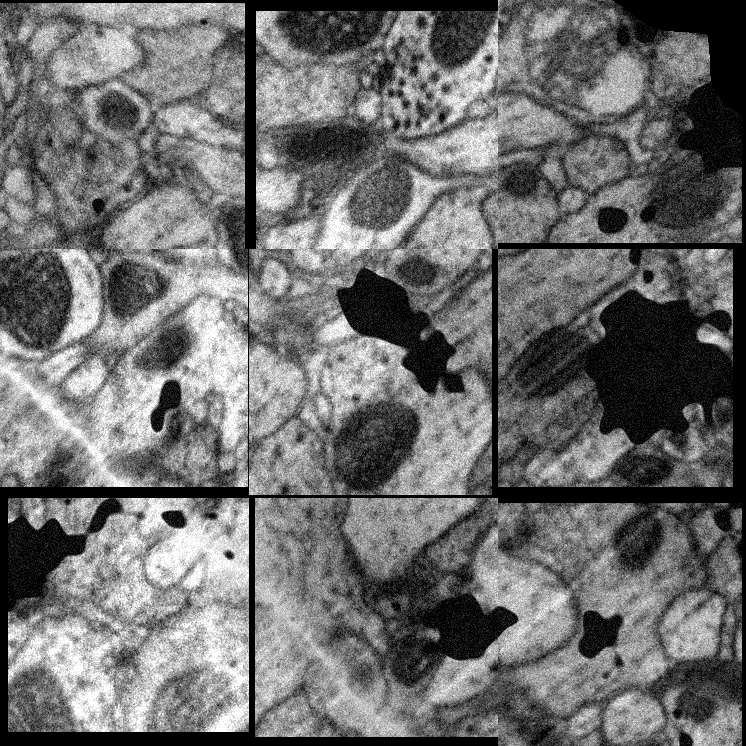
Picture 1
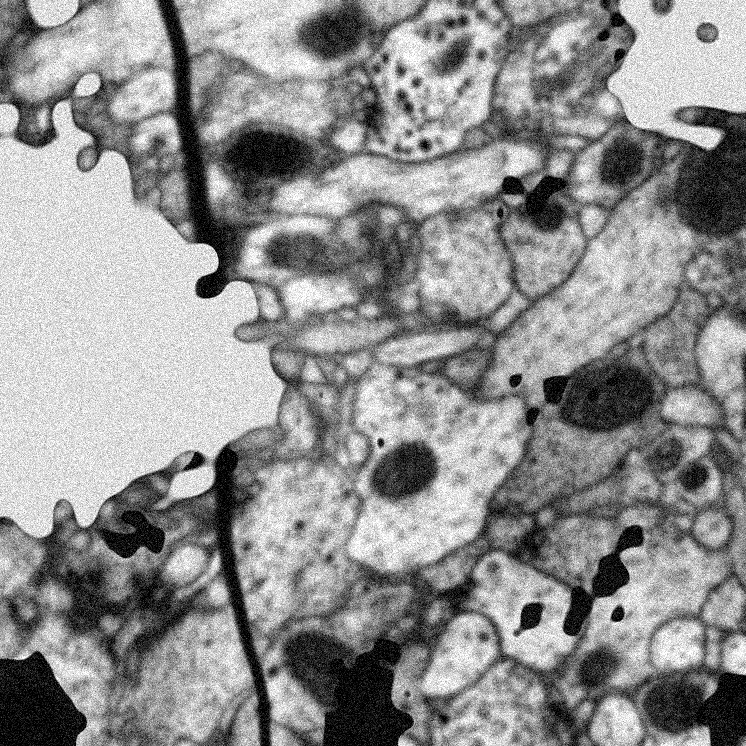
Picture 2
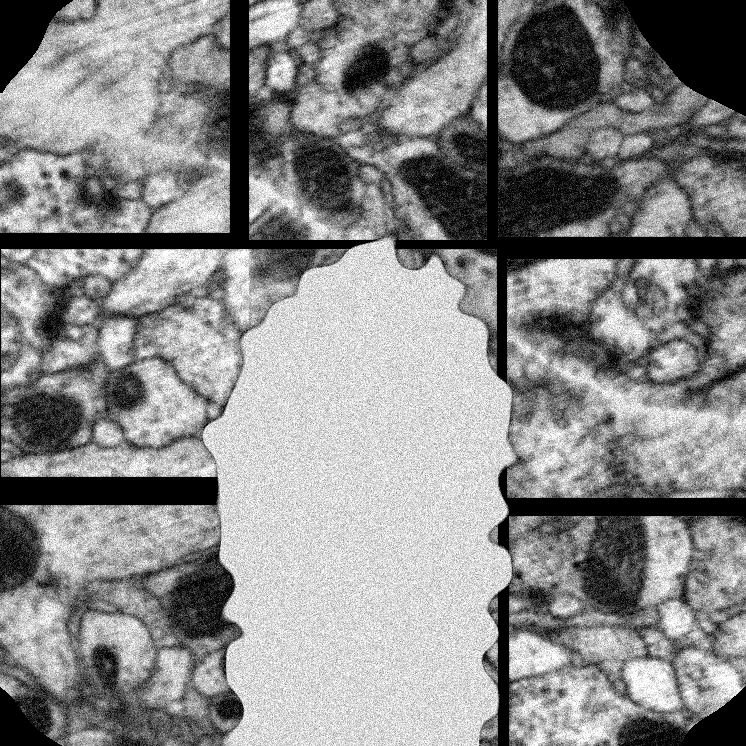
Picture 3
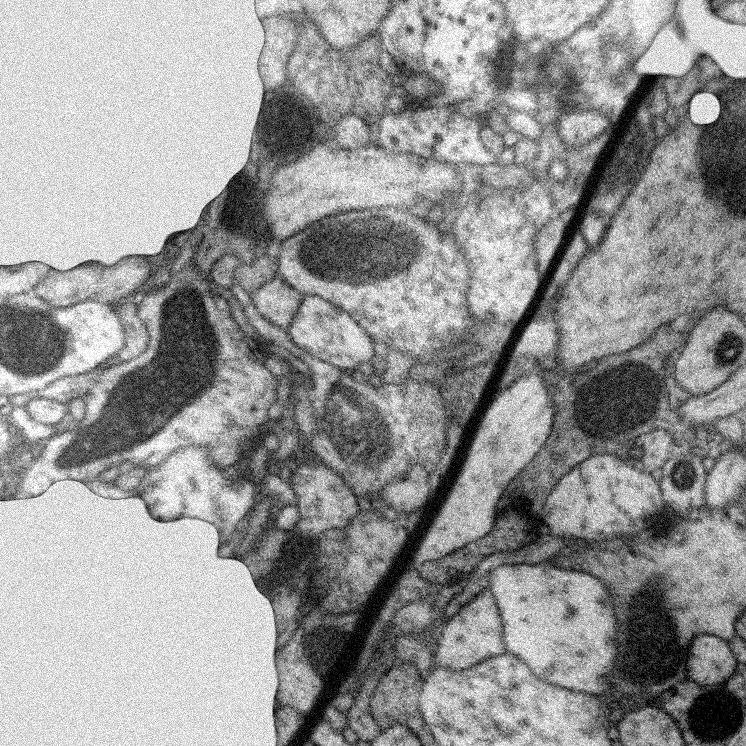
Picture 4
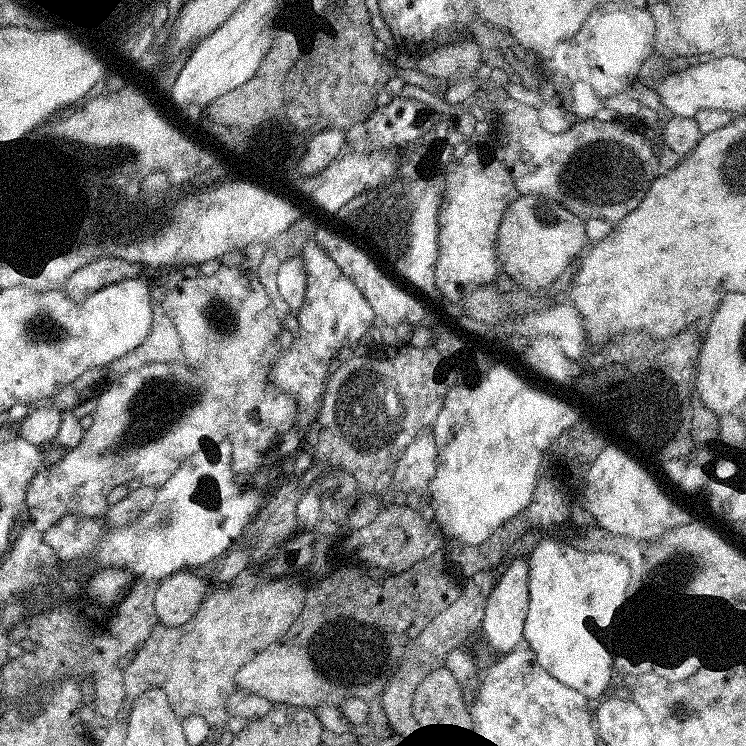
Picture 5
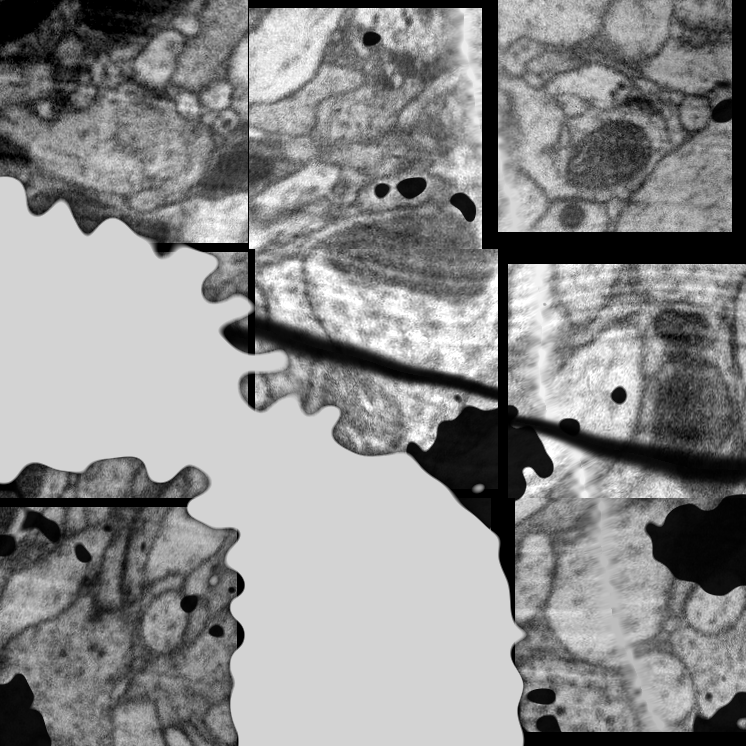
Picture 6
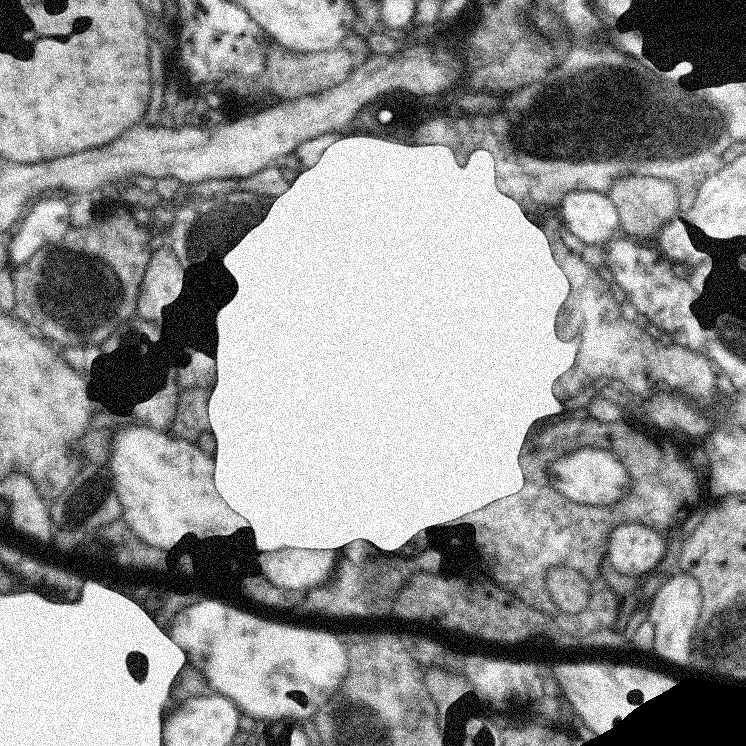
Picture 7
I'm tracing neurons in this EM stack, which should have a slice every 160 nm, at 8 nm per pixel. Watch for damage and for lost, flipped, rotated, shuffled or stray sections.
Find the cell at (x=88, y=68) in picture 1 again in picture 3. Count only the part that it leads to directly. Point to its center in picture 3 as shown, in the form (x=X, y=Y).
(x=271, y=22)

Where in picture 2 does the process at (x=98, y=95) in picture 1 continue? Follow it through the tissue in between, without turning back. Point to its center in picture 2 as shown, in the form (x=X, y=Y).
(x=164, y=134)

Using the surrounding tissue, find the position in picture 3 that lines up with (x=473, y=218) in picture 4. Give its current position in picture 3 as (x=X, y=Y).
(x=175, y=312)

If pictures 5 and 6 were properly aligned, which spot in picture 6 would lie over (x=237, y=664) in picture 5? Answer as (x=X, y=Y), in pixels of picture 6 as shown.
(x=220, y=695)

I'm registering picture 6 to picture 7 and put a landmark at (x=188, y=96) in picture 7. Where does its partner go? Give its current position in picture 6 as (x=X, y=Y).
(x=427, y=67)

